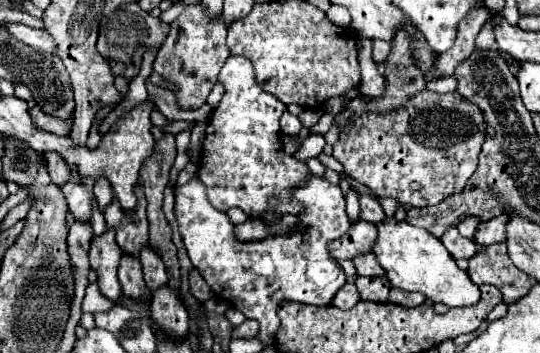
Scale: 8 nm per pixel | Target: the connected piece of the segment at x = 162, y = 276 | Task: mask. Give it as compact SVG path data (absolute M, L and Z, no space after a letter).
M145 246L141 250L139 258L141 258L141 264L143 264L143 278L145 278L145 284L149 286L149 290L157 290L159 286L167 284L165 264L163 264L161 256L151 246Z

